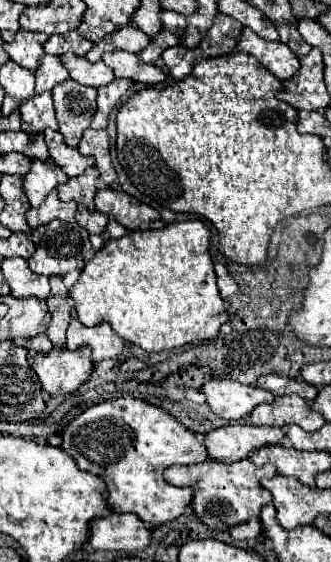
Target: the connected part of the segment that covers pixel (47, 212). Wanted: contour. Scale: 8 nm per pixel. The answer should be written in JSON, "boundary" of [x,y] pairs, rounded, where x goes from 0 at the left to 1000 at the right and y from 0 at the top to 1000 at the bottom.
{"boundary":[[[148,343],[142,354],[130,358],[124,368],[112,372],[88,372],[82,375],[82,397],[94,407],[118,404],[118,400],[142,400],[148,393],[160,390],[184,390],[184,393],[215,393],[233,379],[233,361],[227,358],[208,358],[208,361],[190,361],[172,343]]]}

